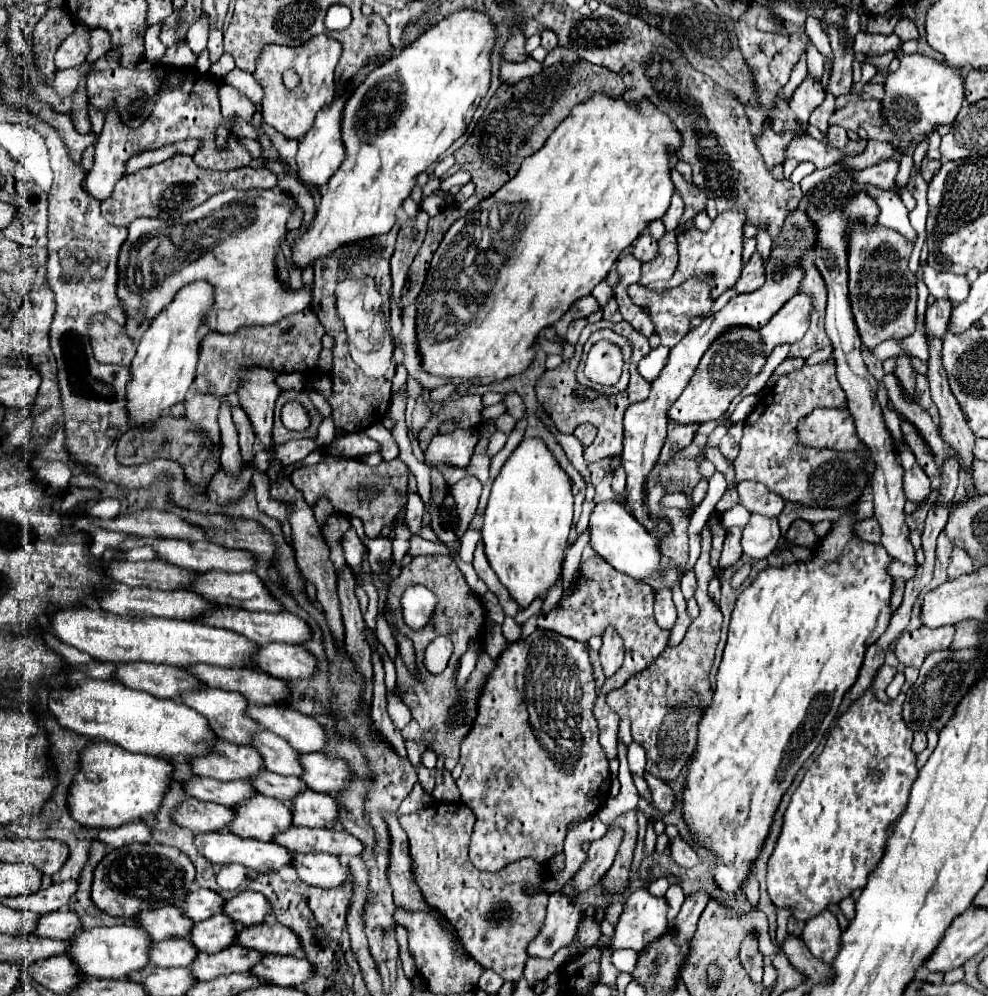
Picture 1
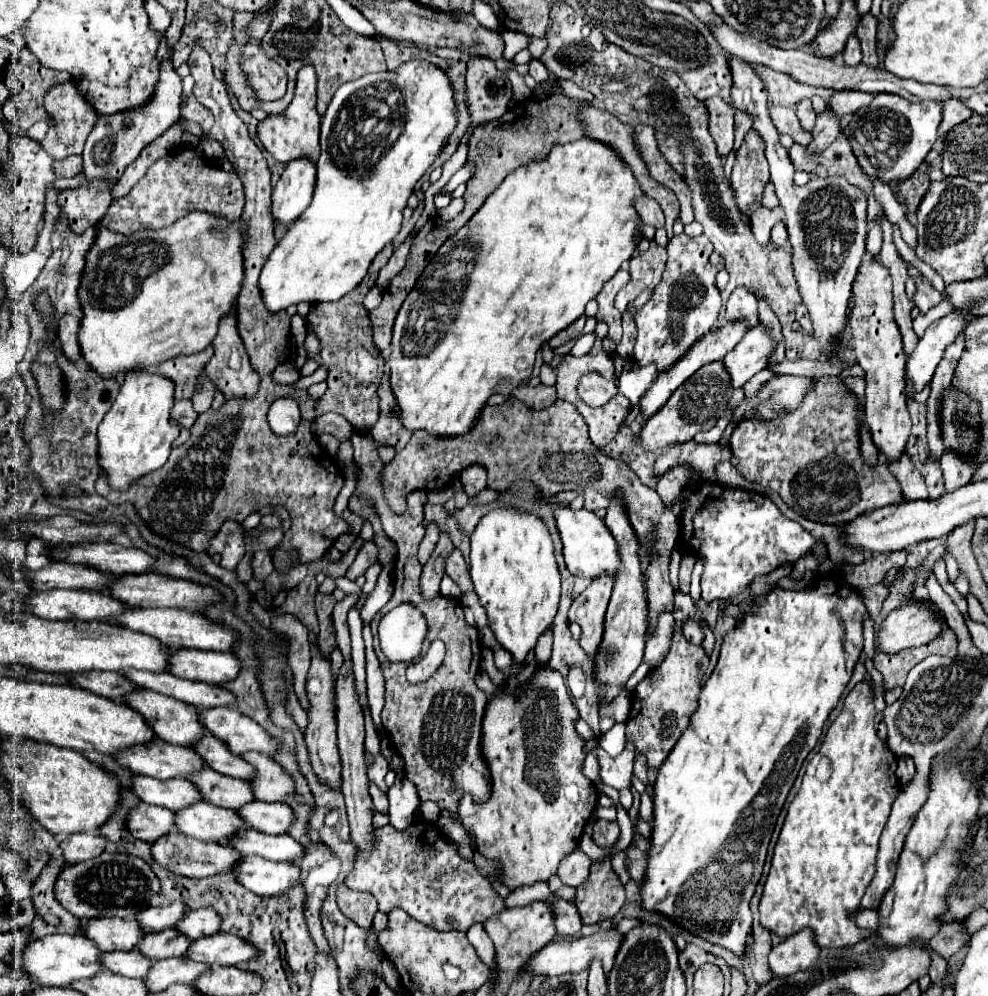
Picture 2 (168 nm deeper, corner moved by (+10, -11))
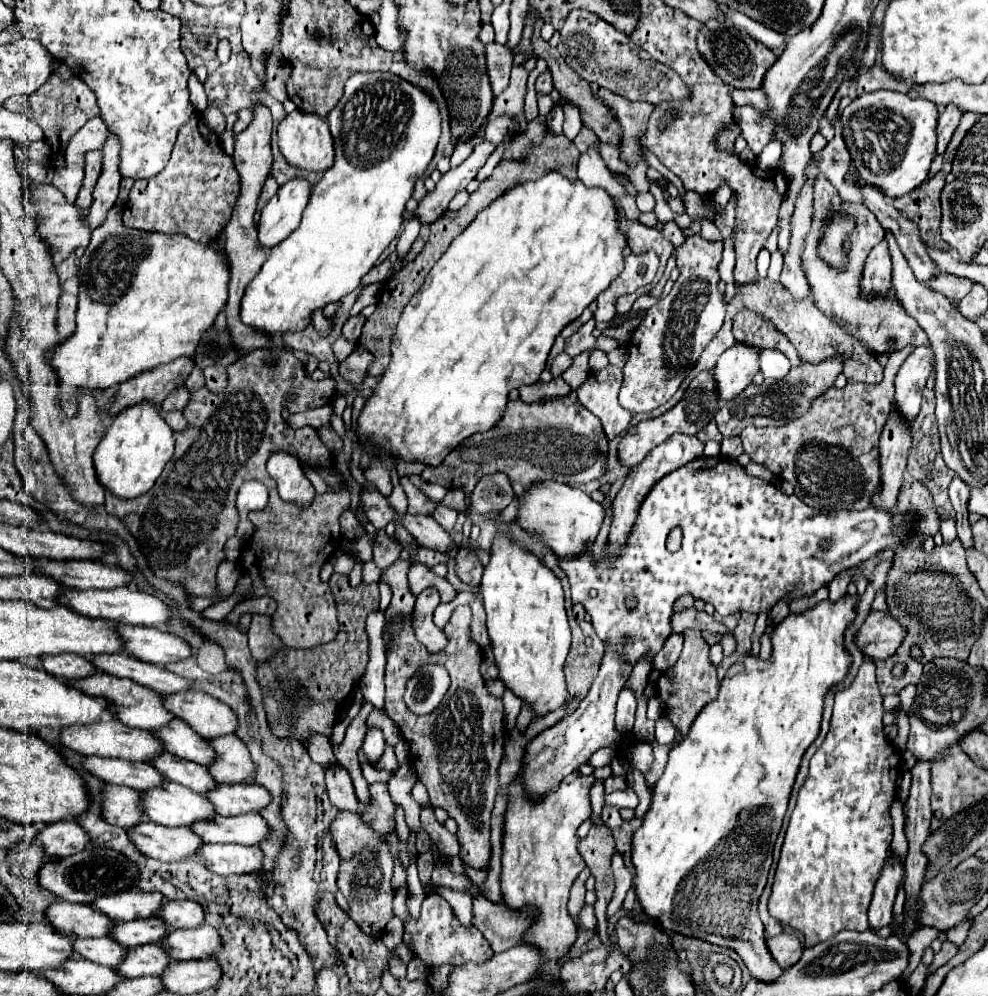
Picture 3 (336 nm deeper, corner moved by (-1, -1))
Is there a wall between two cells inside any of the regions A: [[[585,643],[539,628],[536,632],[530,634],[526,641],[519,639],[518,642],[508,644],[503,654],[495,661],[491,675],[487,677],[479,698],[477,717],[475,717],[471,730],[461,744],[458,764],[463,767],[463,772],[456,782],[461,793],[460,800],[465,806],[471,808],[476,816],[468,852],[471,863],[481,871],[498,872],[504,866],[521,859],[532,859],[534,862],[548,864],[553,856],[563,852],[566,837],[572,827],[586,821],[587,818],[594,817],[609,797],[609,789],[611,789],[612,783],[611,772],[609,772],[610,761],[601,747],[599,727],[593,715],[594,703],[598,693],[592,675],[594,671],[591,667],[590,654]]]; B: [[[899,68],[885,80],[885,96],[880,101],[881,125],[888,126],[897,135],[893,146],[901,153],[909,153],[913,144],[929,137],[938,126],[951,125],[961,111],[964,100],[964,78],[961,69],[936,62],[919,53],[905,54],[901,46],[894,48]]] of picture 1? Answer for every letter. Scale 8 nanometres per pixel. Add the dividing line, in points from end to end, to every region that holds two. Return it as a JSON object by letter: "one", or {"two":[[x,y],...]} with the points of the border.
{"A":"one","B":"one"}

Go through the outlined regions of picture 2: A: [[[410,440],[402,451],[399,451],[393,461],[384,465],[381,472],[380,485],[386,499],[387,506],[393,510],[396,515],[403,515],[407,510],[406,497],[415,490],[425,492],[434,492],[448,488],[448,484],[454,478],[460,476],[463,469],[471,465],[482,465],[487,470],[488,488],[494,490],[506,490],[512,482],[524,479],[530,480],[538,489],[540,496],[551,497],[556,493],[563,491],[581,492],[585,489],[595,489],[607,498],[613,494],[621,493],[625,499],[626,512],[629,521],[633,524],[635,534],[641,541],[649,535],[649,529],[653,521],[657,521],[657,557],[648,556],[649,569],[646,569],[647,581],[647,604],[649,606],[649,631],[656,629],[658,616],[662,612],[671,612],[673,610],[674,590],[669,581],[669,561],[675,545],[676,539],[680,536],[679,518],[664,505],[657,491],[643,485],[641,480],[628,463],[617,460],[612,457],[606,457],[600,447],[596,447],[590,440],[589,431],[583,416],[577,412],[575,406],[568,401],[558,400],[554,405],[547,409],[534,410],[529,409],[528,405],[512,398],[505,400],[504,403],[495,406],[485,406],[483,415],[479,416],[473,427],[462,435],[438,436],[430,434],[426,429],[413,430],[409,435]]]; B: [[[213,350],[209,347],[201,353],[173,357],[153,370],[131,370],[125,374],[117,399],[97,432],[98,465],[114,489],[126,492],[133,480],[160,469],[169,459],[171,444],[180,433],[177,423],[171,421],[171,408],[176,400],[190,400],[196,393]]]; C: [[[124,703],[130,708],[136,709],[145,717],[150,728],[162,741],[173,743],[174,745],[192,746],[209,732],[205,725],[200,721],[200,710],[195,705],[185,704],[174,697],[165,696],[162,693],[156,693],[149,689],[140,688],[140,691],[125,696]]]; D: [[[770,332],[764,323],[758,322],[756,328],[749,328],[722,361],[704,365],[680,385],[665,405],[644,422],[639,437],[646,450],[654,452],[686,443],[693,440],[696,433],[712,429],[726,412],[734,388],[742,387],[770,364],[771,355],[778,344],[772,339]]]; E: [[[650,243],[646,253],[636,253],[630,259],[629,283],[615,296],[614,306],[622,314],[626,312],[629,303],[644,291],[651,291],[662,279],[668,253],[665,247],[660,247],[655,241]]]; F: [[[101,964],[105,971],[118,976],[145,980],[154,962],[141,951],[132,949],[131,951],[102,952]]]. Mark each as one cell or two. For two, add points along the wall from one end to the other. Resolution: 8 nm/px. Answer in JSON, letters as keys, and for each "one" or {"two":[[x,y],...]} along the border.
{"A":"one","B":{"two":[[152,371],[166,376],[173,383],[173,398],[175,400]]},"C":"one","D":{"two":[[722,361],[729,374],[729,383],[733,388]]},"E":"one","F":"one"}

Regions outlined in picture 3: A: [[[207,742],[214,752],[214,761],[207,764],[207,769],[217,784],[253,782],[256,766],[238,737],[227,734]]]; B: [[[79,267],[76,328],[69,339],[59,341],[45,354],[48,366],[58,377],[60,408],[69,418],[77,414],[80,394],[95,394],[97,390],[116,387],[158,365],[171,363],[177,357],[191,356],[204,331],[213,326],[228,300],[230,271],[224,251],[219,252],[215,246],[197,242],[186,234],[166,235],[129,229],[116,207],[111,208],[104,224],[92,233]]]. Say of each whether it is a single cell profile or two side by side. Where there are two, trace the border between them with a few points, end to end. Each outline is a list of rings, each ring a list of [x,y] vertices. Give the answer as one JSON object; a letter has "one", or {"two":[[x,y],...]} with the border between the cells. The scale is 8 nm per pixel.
{"A":"one","B":"one"}

